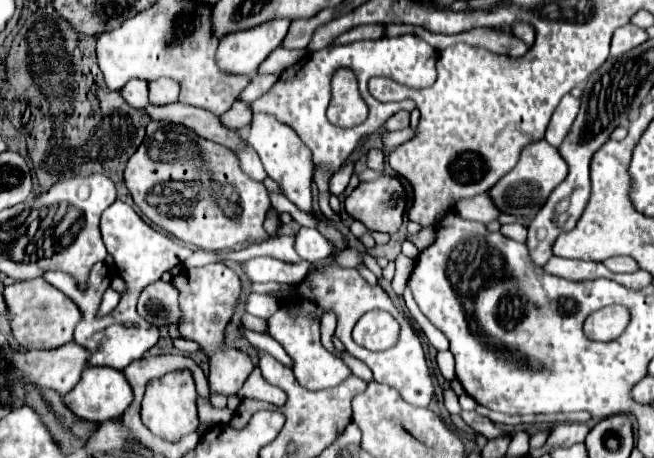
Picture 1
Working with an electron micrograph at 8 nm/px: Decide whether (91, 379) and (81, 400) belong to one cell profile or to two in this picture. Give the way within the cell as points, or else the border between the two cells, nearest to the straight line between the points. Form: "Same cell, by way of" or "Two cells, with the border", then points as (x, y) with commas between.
Same cell, by way of (79, 393)

